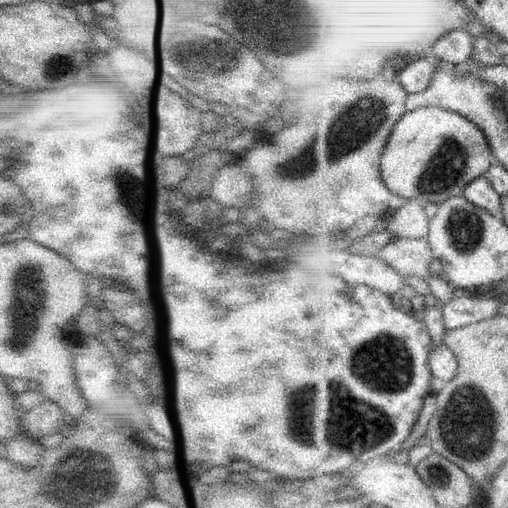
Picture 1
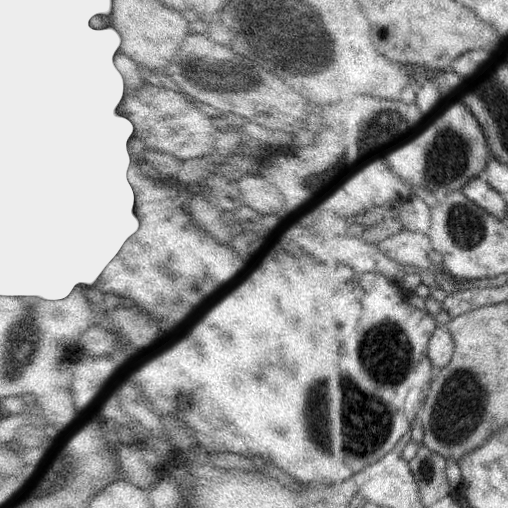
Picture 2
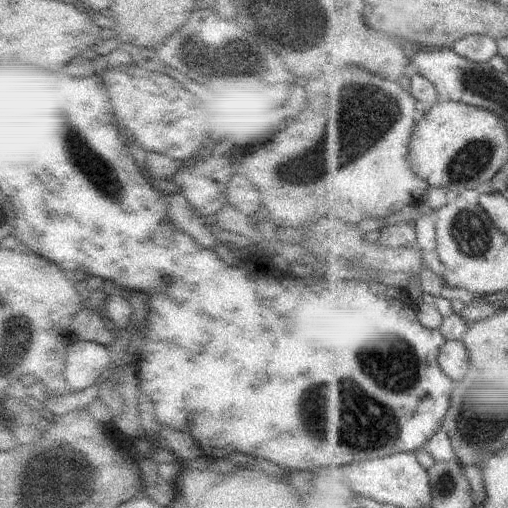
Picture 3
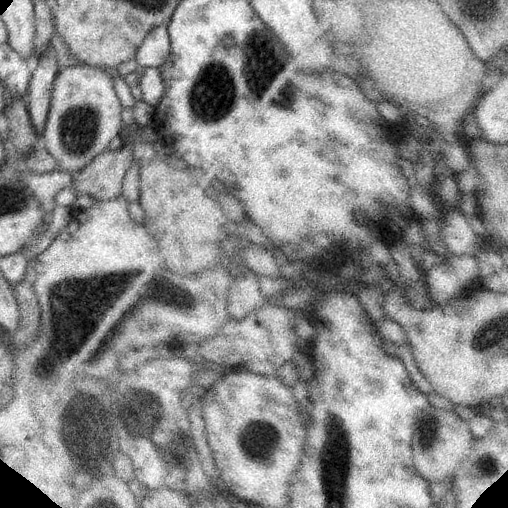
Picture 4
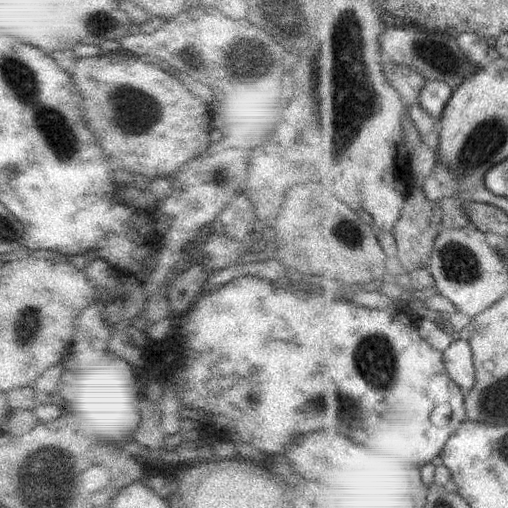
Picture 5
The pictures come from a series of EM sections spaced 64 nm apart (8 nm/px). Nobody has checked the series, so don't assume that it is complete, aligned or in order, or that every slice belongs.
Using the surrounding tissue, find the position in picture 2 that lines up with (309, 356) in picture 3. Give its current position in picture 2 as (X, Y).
(311, 348)

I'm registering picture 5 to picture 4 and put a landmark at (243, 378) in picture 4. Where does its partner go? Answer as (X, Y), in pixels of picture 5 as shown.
(194, 147)

